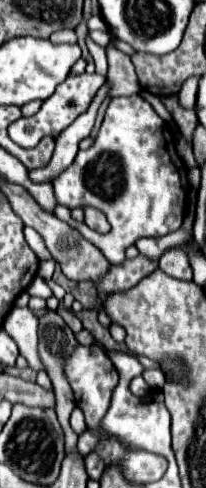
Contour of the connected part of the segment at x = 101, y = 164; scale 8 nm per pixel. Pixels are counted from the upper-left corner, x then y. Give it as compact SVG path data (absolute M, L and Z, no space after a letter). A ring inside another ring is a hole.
M139 94L113 98L113 108L107 108L105 120L95 138L95 144L89 150L79 152L73 164L53 180L57 202L63 204L63 206L57 206L53 214L59 220L69 222L69 225L78 230L85 239L95 244L107 256L111 264L123 264L125 248L135 244L139 238L159 238L181 228L181 222L185 216L185 196L189 190L187 170L175 152L175 140L171 130L163 126L165 122L159 118L153 106L147 100L143 100ZM65 206L71 206L71 208L91 206L101 210L111 224L111 232L109 234L90 233L87 225L71 223L73 222L71 210Z

